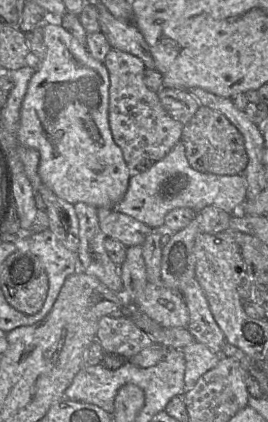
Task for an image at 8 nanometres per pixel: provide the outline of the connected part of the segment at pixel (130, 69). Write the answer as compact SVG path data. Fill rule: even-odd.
M111 48L104 60L109 74L109 112L108 119L115 144L121 149L124 160L133 169L140 161L151 160L157 162L163 159L180 141L183 124L174 120L161 105L158 94L151 91L144 82L145 65L138 57Z

